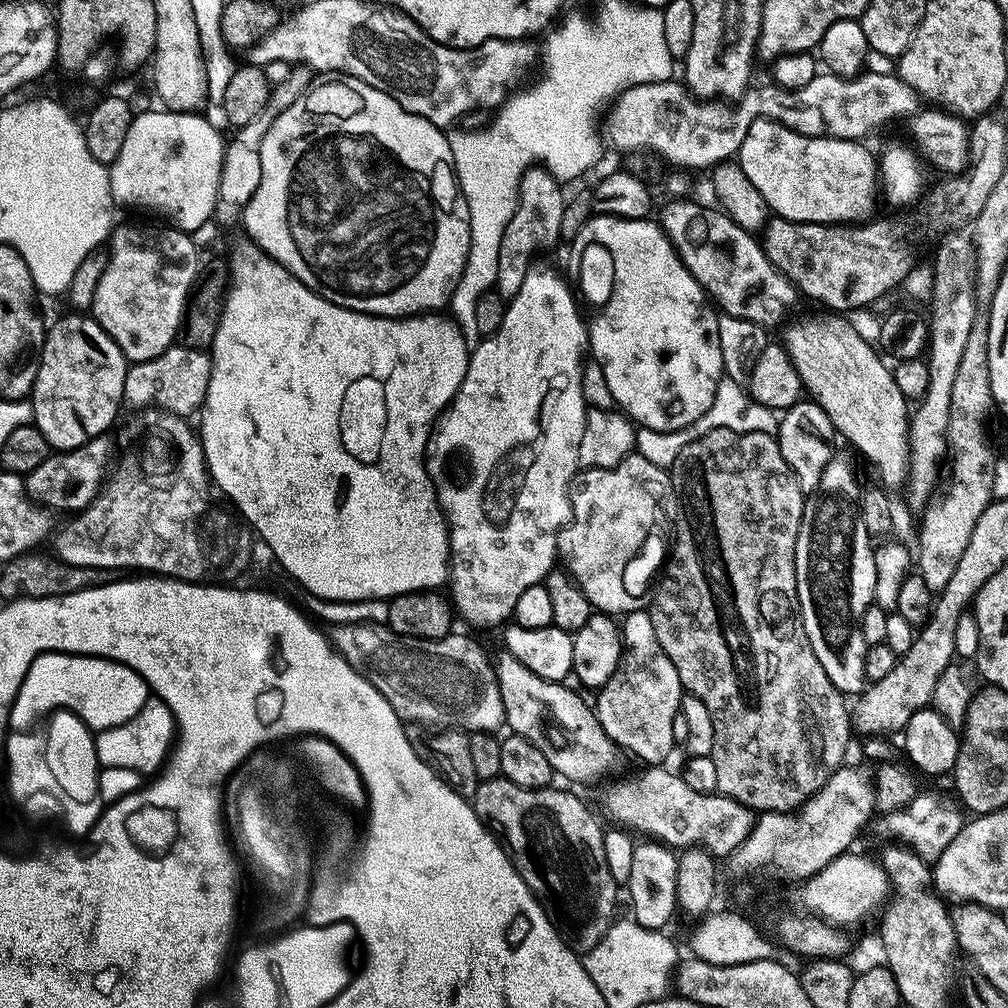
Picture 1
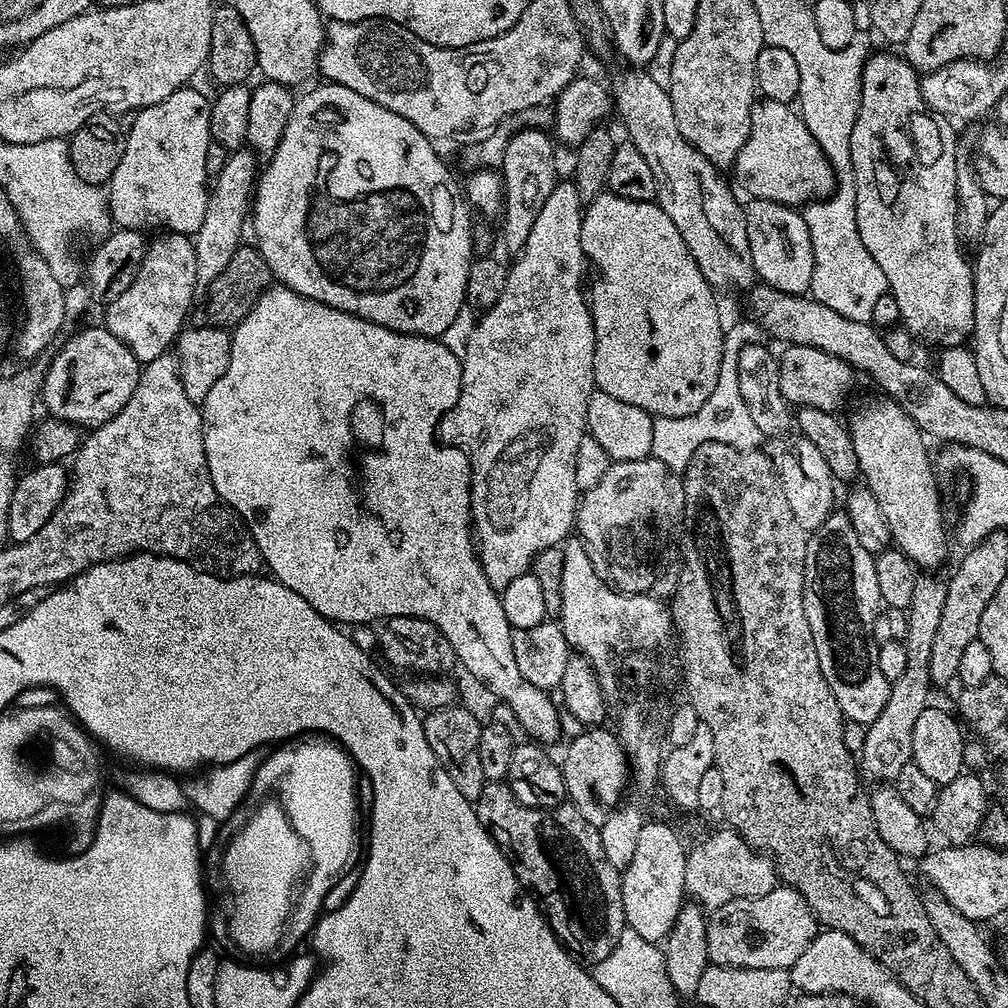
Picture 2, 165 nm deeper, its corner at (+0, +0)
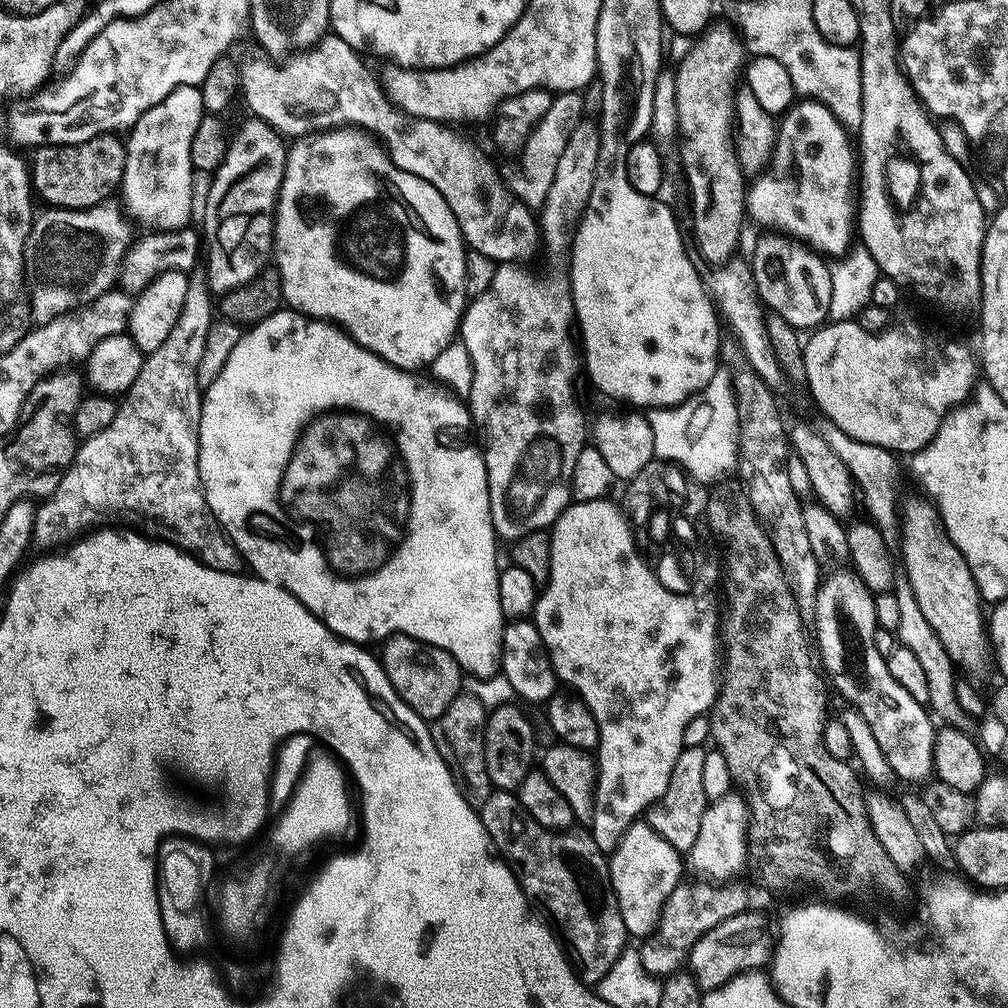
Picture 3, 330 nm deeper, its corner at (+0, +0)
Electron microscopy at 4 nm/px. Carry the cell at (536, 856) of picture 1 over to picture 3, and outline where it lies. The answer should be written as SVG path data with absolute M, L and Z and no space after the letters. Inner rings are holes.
M494 790L478 811L482 826L492 839L492 847L516 875L516 881L524 889L529 901L535 902L538 908L540 903L539 911L559 933L558 939L570 953L571 963L580 979L589 986L595 986L599 980L606 978L606 970L610 970L610 966L618 962L618 958L626 950L627 944L624 943L629 943L630 940L626 922L622 922L622 910L618 910L618 898L612 889L612 879L608 876L609 857L594 842L591 831L543 828L520 804L519 795L511 791Z

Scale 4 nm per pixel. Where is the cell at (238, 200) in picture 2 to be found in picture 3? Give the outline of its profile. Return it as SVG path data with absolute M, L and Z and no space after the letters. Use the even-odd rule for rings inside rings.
M196 275L188 277L186 302L182 306L182 314L178 314L178 322L174 322L174 330L170 330L166 342L162 342L158 350L145 355L142 370L119 401L114 420L105 429L81 441L58 486L43 501L44 508L43 504L37 507L32 544L44 548L40 550L59 549L81 534L111 522L116 526L127 526L153 540L173 544L219 572L236 572L241 567L240 557L233 555L236 547L229 539L220 538L222 530L212 517L198 470L202 389L196 371L208 331L214 322L214 304L208 301L207 279Z

